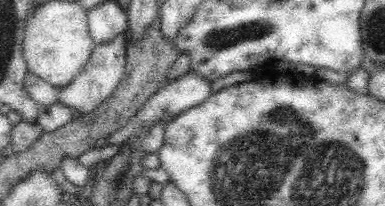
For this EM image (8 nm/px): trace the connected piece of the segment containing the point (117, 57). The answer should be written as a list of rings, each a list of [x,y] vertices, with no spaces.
[[[125,32],[119,33],[110,42],[94,46],[93,53],[87,61],[85,68],[69,84],[59,88],[57,101],[65,104],[67,107],[75,107],[79,116],[87,115],[94,108],[97,108],[103,100],[113,94],[113,91],[121,82],[126,67],[126,49],[127,39],[125,39]]]

